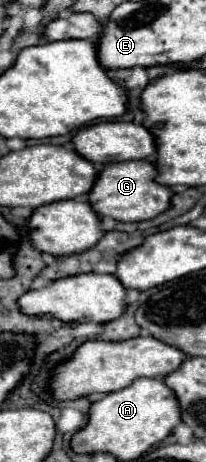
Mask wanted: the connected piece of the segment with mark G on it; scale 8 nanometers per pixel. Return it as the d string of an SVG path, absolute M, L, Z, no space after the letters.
M150 160L112 162L98 170L98 178L88 192L88 202L98 216L110 216L118 222L140 222L162 214L168 208L172 190L154 182L156 168Z

